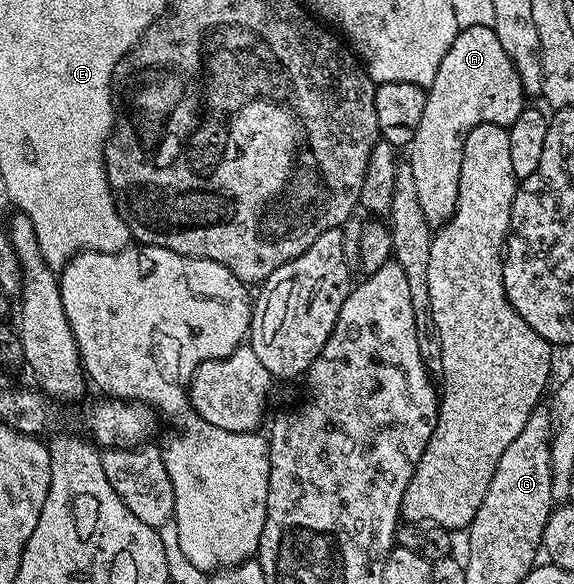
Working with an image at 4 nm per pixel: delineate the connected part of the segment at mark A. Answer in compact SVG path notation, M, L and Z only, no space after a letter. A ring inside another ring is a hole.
M471 25L460 30L453 45L449 45L449 53L441 57L441 69L437 69L437 77L433 77L426 92L421 129L417 129L417 137L413 137L409 145L409 162L421 213L425 213L425 221L429 221L432 228L438 229L451 220L457 205L463 136L482 123L510 127L523 112L525 96L521 77L517 77L517 69L513 61L509 61L501 41L497 41L497 33L491 25Z

